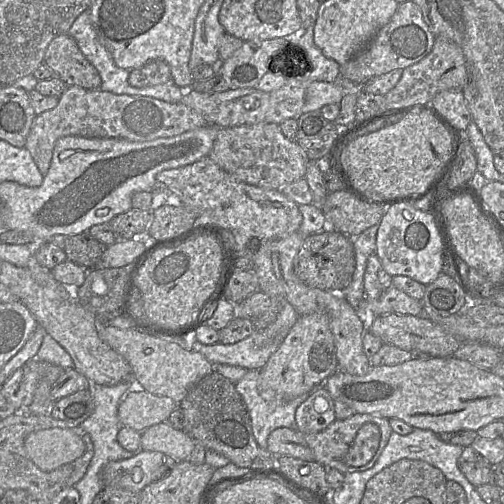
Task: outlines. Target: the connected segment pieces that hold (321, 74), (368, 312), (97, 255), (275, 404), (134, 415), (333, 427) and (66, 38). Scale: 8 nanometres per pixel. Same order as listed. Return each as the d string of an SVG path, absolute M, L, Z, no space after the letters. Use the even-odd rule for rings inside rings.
M314 26L303 28L303 34L300 36L298 40L296 40L301 45L300 48L302 49L299 52L299 55L296 55L294 57L302 56L303 59L301 60L302 62L305 63L303 65L308 66L307 67L308 69L306 70L306 73L303 76L305 76L309 82L313 81L334 82L339 75L340 65L336 61L327 58L322 53L322 51L315 45L313 35L314 35Z
M391 286L382 294L380 298L373 301L365 301L365 293L364 293L364 299L362 303L362 315L364 316L364 318L377 317L377 316L387 315L392 313L420 316L423 314L423 311L424 311L424 307L422 301L411 298L403 291L395 288L394 286Z
M86 231L66 236L62 250L68 261L90 270L99 264L106 247Z
M247 370L235 388L247 407L255 440L261 448L267 449L267 440L273 430L281 427L295 429L296 409L308 394L291 400L265 399L258 388L259 375L260 370Z
M135 387L122 398L118 406L118 418L122 427L142 432L150 426L168 421L178 406L169 397L157 396Z
M355 413L345 420L336 419L318 433L303 433L303 438L314 454L314 461L341 473L365 471L374 466L393 430L386 418L373 414Z
M68 33L56 36L48 45L44 64L68 86L100 89L102 80L97 69L87 60L76 40Z

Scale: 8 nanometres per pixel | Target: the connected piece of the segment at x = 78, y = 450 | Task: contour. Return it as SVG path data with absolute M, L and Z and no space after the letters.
M61 428L30 433L24 440L24 447L28 457L42 471L53 471L73 462L85 451L80 436Z

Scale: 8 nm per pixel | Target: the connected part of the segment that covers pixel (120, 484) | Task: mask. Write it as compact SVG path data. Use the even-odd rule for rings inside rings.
M139 450L133 457L108 463L102 470L104 486L114 486L135 493L161 479L175 460L158 451Z

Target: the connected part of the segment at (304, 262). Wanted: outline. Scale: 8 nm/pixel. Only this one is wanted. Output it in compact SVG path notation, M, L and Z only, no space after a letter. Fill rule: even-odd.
M333 230L306 237L294 260L294 269L300 280L307 286L330 292L342 292L351 283L355 264L351 238Z

